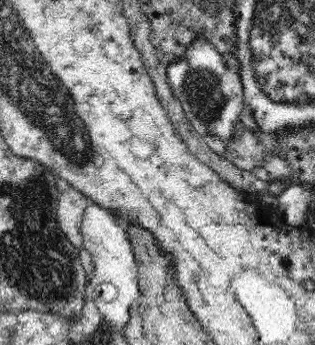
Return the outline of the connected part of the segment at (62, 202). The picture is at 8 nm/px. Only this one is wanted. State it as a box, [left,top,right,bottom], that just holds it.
[57,185,92,248]

